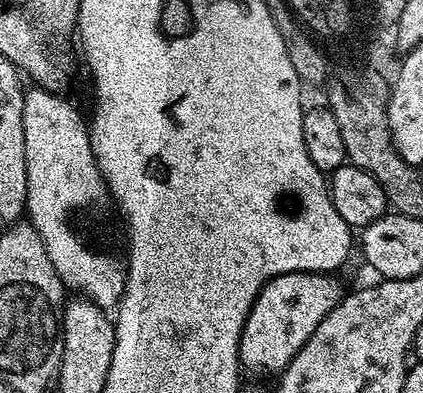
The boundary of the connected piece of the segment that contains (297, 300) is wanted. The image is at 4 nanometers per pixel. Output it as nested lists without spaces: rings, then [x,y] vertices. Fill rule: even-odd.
[[[292,271],[286,275],[277,275],[269,280],[261,292],[257,294],[257,299],[253,303],[253,308],[249,310],[249,315],[245,318],[245,328],[241,331],[241,365],[242,368],[262,367],[267,374],[276,376],[285,370],[287,364],[303,349],[303,345],[315,333],[319,321],[335,309],[335,305],[343,298],[341,283],[338,276],[333,273],[318,273],[315,271]]]

